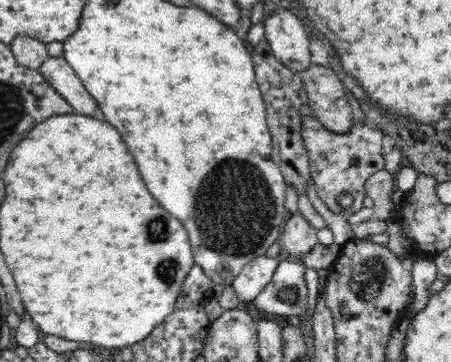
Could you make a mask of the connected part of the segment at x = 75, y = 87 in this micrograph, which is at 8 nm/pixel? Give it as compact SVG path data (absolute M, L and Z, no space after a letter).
M49 56L44 60L39 71L43 78L53 86L53 89L71 106L74 114L96 116L99 109L98 101L90 95L75 70L63 56L60 58Z

